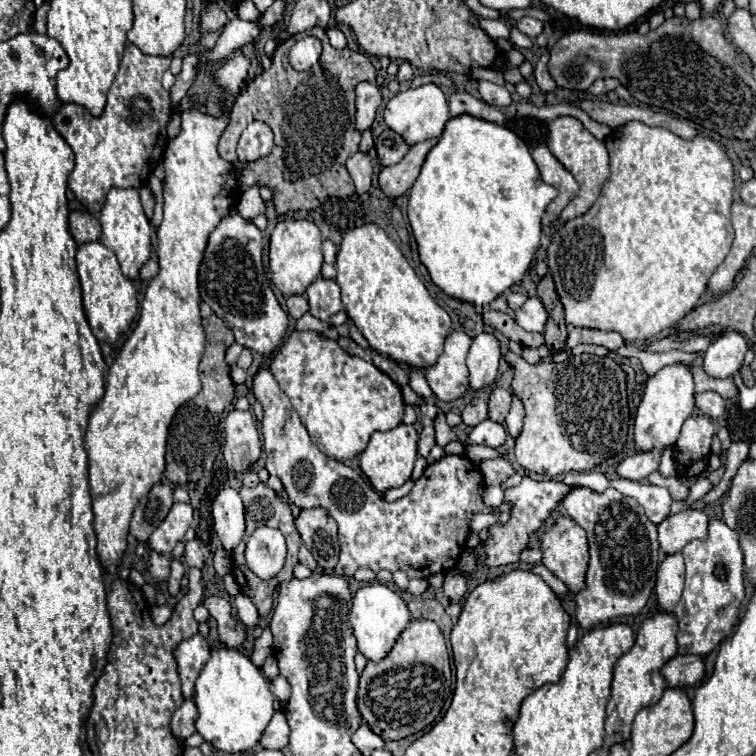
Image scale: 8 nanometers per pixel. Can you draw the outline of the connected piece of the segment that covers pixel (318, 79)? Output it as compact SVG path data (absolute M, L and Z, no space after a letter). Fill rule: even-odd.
M315 26L309 34L323 42L325 54L339 54L339 60L333 60L333 64L329 64L325 70L321 66L319 74L315 70L297 72L287 60L289 48L295 44L297 36L281 42L271 60L271 68L249 82L245 94L235 100L231 122L219 140L219 156L235 164L241 190L249 190L255 184L271 188L277 214L291 210L313 210L325 198L345 198L355 192L353 180L345 170L345 160L359 150L361 142L361 132L357 130L355 122L355 86L363 80L373 82L377 76L367 54L351 48L333 48L327 28ZM253 120L263 120L271 126L275 146L267 158L241 164L237 160L235 146L245 130L245 124Z

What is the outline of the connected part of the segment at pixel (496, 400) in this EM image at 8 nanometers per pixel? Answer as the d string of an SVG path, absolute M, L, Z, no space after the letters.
M495 388L489 396L489 418L503 424L511 406L511 392L505 388Z

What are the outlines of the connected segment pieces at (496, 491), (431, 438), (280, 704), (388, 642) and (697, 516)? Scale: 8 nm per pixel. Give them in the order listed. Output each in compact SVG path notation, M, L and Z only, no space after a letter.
M487 486L485 490L483 490L483 494L481 494L481 498L483 498L483 504L485 506L489 506L489 508L497 508L497 506L501 506L501 488L499 486Z
M427 424L421 434L419 434L419 454L421 456L429 456L429 450L435 446L435 430L431 424Z
M277 676L271 680L271 692L275 696L275 710L281 712L287 702L289 702L289 696L291 696L291 688L289 688L289 682L283 678L283 676Z
M371 582L371 584L361 586L355 592L349 620L351 620L351 626L355 630L355 638L359 642L359 652L367 660L377 662L393 648L399 634L407 628L407 624L411 622L411 612L407 610L407 604L397 594L397 590L393 590L391 586L381 584L381 582Z
M686 509L663 520L658 528L660 549L665 554L675 554L691 540L707 540L709 518L702 510Z

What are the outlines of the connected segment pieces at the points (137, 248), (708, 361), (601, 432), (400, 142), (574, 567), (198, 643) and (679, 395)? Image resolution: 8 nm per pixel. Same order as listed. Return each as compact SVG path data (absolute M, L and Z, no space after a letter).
M111 188L101 208L99 220L103 226L103 234L99 238L101 244L115 252L123 274L129 280L137 280L141 266L149 260L151 254L151 224L143 212L139 188Z
M725 332L715 338L703 356L703 370L711 378L725 380L733 376L743 362L745 352L749 350L747 338L739 332Z
M507 352L505 360L513 366L513 392L521 398L525 406L523 430L515 440L515 460L525 470L537 474L565 474L583 472L605 462L609 456L617 454L627 440L629 408L625 392L625 372L613 358L597 354L579 354L563 364L527 364L521 356Z
M383 130L379 138L375 138L375 148L381 166L397 164L409 150L409 144L393 130Z
M559 518L541 536L543 564L575 594L585 586L589 562L585 530L571 518Z
M195 634L175 648L175 660L177 660L177 672L183 684L183 696L193 698L193 680L197 678L197 672L203 668L205 660L209 660L209 644L201 634Z
M673 364L661 368L655 376L651 376L645 384L643 400L637 408L635 418L635 450L637 452L651 452L657 448L669 448L675 444L683 422L693 414L695 400L693 400L693 376L689 366Z

